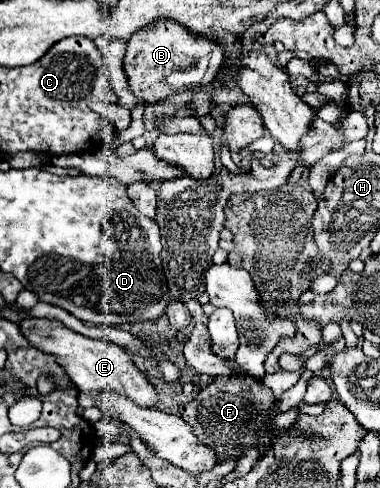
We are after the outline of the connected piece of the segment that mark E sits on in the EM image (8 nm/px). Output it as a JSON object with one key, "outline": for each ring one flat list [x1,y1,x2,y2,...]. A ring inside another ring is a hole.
{"outline":[[24,318,20,324,20,330,30,340,32,346,48,354,54,354,58,364,64,366,64,370,68,372,70,380,78,386,78,390,84,390,84,394,78,398,78,404,82,408,92,406,92,394,96,394,96,390,110,390,116,394,124,394,126,398,132,398,136,406,148,406,152,410,158,410,160,400,158,400,154,386,148,382,144,372,136,368,136,364,118,344,110,340,86,338,62,326,60,322,46,320,46,318]]}

